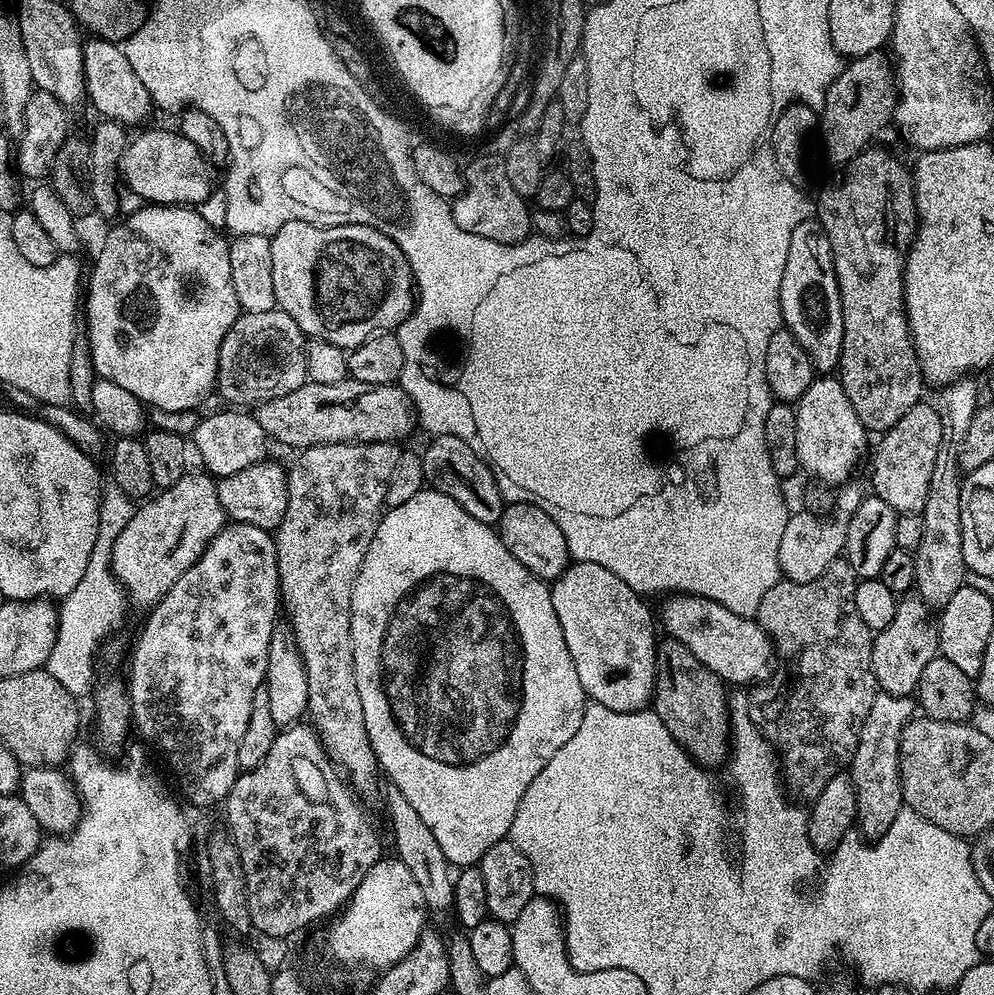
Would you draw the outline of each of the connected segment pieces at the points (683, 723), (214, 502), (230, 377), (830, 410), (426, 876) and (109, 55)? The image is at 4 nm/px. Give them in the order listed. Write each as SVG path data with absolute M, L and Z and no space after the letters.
M664 638L657 643L651 711L662 718L662 726L670 730L676 743L684 747L685 753L709 770L716 770L730 756L728 697L720 676L702 666L702 662L698 662L698 658L682 646L682 642Z
M203 470L185 471L174 486L157 491L141 504L114 542L112 572L133 609L151 610L166 590L198 562L208 543L226 526L226 517L222 502L218 502L216 480Z
M279 306L261 312L244 312L220 343L216 382L229 405L257 406L298 390L308 380L304 331Z
M820 374L813 379L806 394L795 401L794 407L798 422L798 458L801 469L805 473L808 471L813 481L828 486L843 485L851 477L848 475L855 470L856 463L864 452L864 436L866 437L866 429L854 406L850 406L846 390L835 375Z
M387 785L384 792L386 802L386 814L390 822L390 828L394 836L397 859L404 861L410 867L412 875L421 887L422 896L426 899L428 909L431 913L442 913L453 909L453 886L455 884L448 859L442 853L442 848L434 839L434 834L426 822L422 821L414 806L403 797L397 787Z
M88 38L84 40L84 91L87 99L101 113L103 119L114 120L117 124L133 126L140 124L151 112L154 105L146 86L134 74L134 66L126 58L123 47L115 40Z

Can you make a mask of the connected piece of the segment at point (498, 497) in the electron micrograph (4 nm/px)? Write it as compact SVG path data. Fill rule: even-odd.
M433 436L427 442L428 449L422 452L427 483L435 491L445 492L447 496L454 498L454 502L458 502L458 506L462 506L466 514L478 518L478 522L499 525L506 501L498 490L498 482L484 457L466 442L462 442L462 438Z

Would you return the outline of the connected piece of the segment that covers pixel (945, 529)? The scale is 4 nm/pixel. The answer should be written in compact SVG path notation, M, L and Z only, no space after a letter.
M961 378L952 384L945 384L939 389L940 397L934 400L938 410L938 418L942 418L942 442L938 446L938 459L934 461L934 474L930 477L930 494L926 494L926 506L922 513L922 542L918 542L915 550L916 558L916 586L915 591L921 600L928 603L928 607L939 610L950 602L950 598L960 588L965 587L966 569L962 558L962 473L958 454L960 443L974 418L978 401L976 401L976 384L972 378Z

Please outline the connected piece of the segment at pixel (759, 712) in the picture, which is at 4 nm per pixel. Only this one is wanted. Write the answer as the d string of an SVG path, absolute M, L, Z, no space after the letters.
M841 558L830 562L827 570L818 578L814 578L814 582L794 582L793 580L781 579L779 584L774 585L770 590L766 590L766 594L762 598L754 617L756 623L760 624L762 630L771 638L775 655L779 657L779 667L775 669L771 678L755 685L747 693L748 713L754 722L754 726L758 726L760 733L768 739L773 750L778 753L780 774L783 783L786 785L787 795L796 802L816 800L818 794L822 794L822 790L826 790L826 782L830 782L830 778L841 775L851 765L854 750L858 746L858 734L862 734L862 722L866 722L866 714L870 714L870 705L874 703L878 691L874 670L872 669L874 634L870 630L870 626L866 626L866 622L862 622L862 618L858 615L858 606L854 606L854 590L857 583L858 577L854 574L850 562L846 558Z

